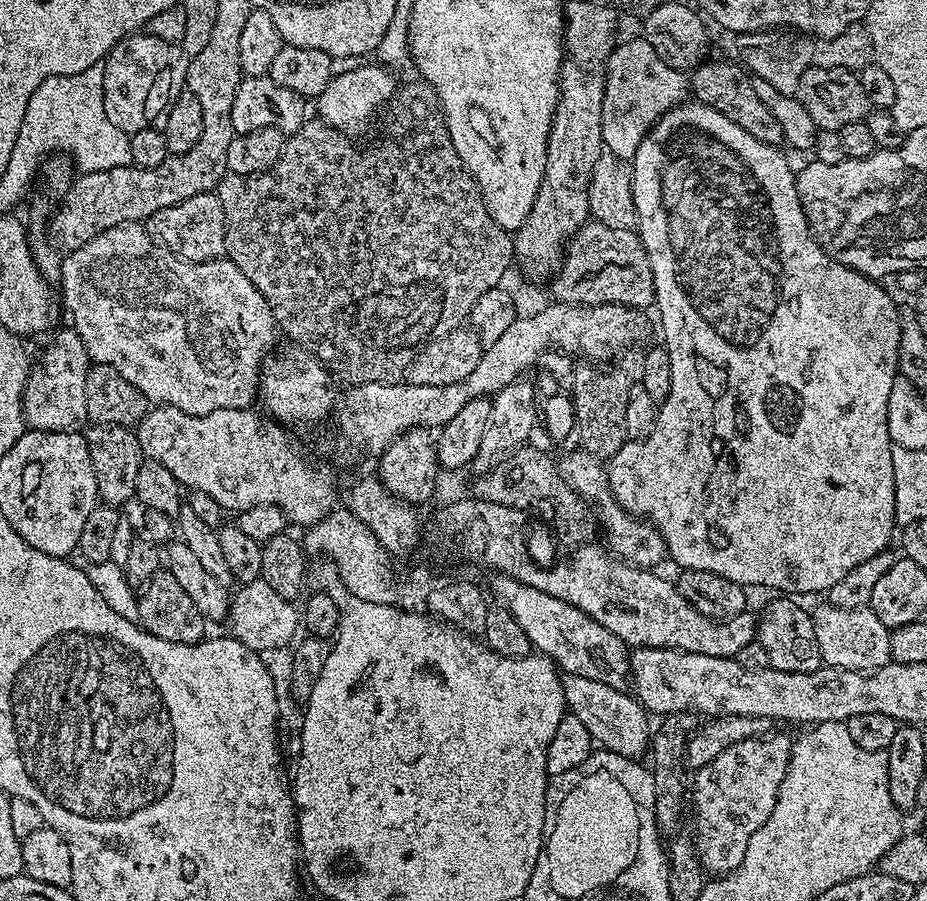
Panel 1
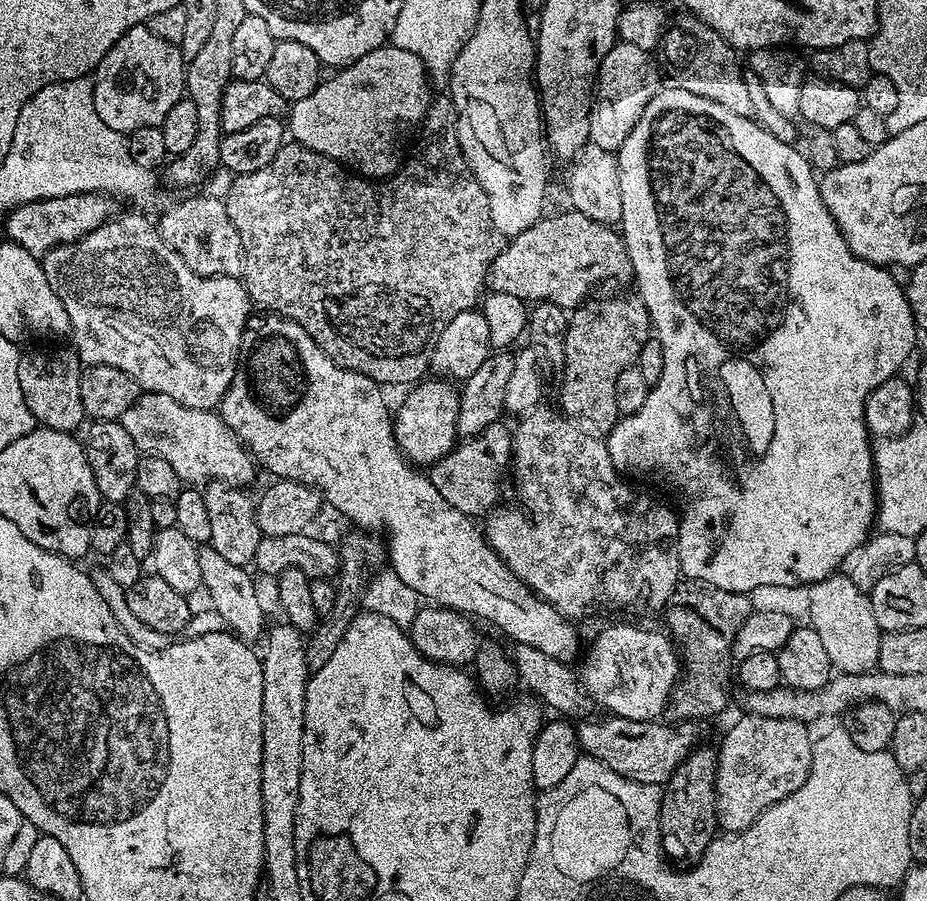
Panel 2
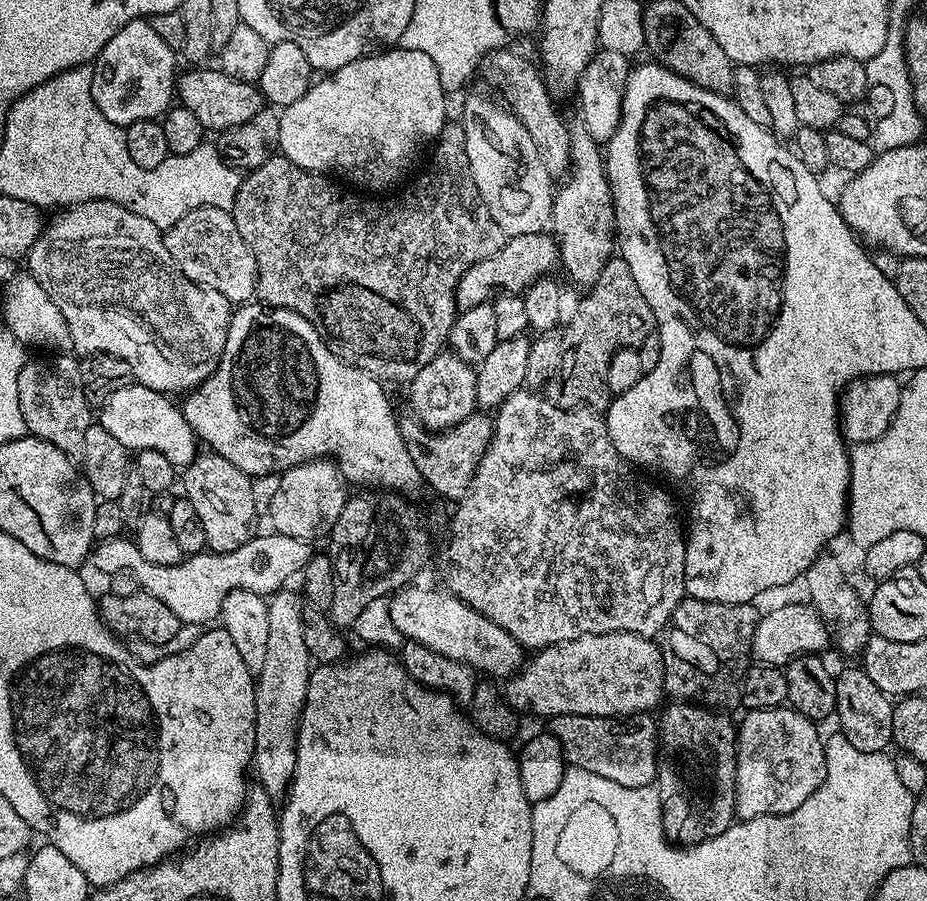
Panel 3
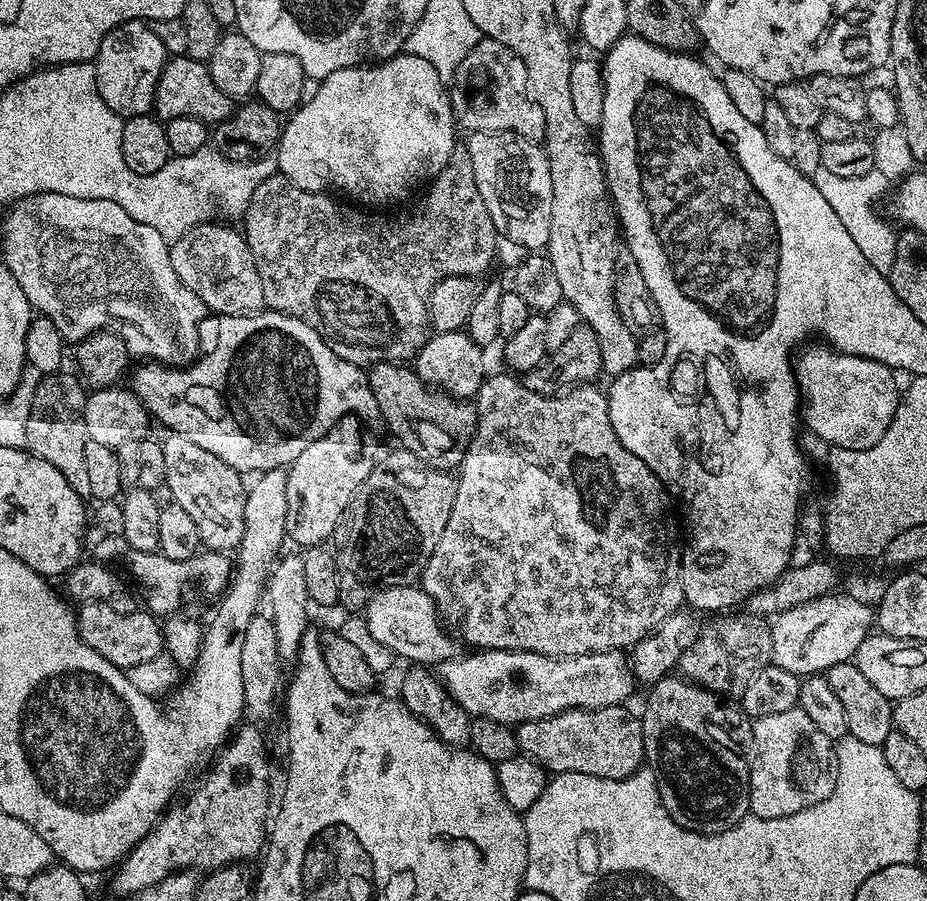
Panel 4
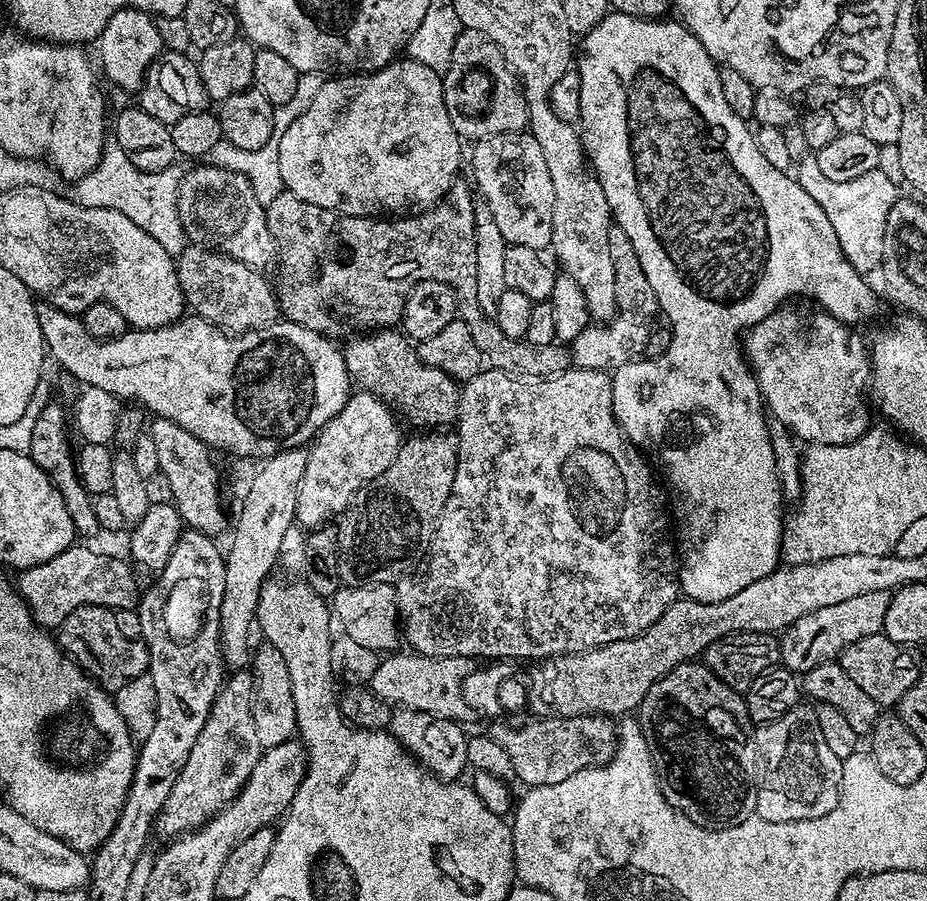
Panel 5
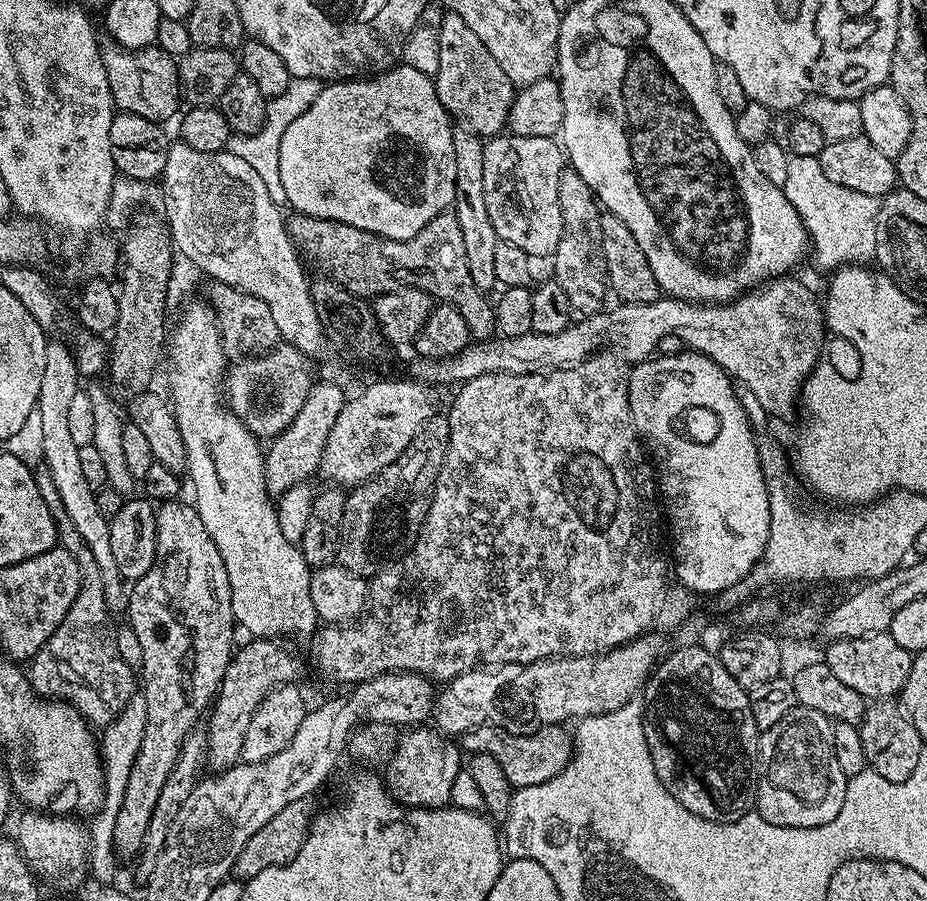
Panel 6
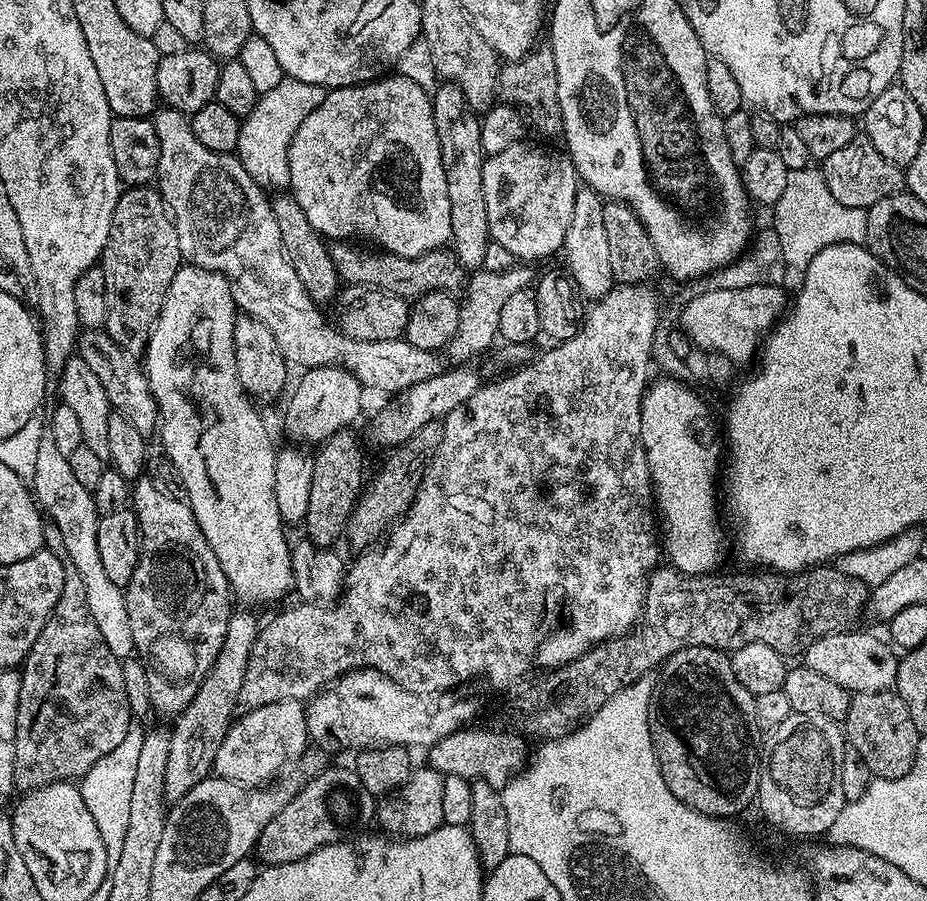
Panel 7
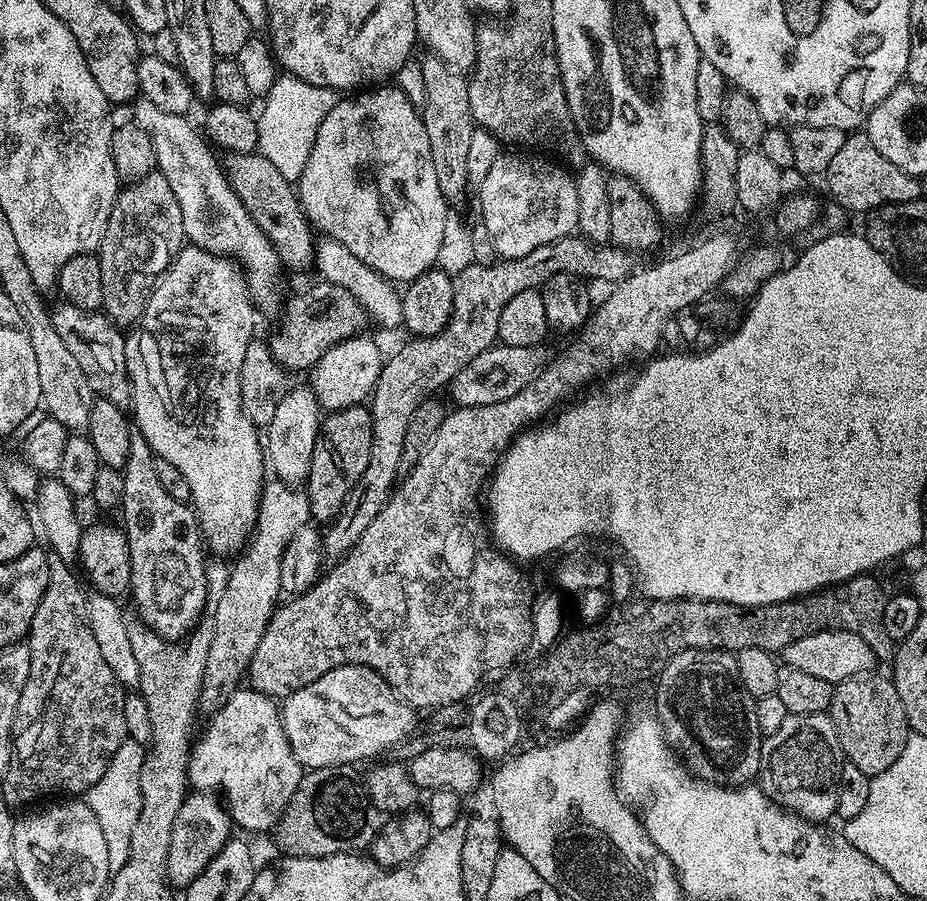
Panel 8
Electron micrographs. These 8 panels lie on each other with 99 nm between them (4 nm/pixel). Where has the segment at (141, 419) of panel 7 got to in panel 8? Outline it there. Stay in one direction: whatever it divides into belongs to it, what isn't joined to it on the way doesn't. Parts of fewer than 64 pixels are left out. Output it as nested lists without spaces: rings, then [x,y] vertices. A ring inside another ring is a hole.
[[[60,302],[57,308],[51,309],[51,313],[54,330],[58,330],[62,342],[66,342],[66,350],[70,350],[70,354],[74,354],[78,366],[82,366],[82,374],[86,374],[86,382],[90,382],[93,393],[101,400],[109,400],[117,404],[119,408],[127,409],[132,398],[132,383],[126,370],[125,333],[100,310],[83,312],[82,309],[75,308],[70,303]]]

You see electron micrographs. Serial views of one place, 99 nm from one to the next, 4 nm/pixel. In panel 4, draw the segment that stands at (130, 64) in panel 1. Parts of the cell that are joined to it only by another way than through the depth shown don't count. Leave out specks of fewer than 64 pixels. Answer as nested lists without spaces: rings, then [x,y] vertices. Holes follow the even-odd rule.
[[[131,20],[106,34],[95,58],[98,94],[110,110],[122,117],[147,116],[156,102],[156,87],[169,54],[151,23]]]

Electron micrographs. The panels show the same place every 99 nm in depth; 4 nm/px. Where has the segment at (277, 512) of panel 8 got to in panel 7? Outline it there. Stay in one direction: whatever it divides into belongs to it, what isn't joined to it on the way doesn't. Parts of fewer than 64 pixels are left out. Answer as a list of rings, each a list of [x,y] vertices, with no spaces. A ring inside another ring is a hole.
[[[233,611],[228,617],[226,634],[222,638],[222,648],[210,666],[206,678],[202,678],[202,686],[198,686],[198,694],[175,717],[173,728],[170,728],[170,758],[166,758],[166,782],[164,783],[165,801],[181,800],[198,782],[207,780],[213,771],[218,746],[222,746],[222,738],[226,738],[228,729],[237,715],[236,708],[240,704],[242,678],[246,676],[246,666],[250,660],[250,650],[256,641],[258,623],[251,616],[251,611]]]

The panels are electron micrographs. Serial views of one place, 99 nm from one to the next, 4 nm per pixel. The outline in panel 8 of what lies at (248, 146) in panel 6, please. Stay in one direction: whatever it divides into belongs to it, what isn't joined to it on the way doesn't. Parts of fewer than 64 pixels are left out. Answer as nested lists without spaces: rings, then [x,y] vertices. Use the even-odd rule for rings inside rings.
[[[277,75],[274,86],[270,86],[268,95],[263,97],[264,109],[256,116],[256,147],[266,162],[271,162],[278,169],[282,178],[289,182],[299,181],[318,134],[318,126],[322,126],[322,118],[330,114],[337,99],[333,89],[302,82],[302,78],[297,76]]]

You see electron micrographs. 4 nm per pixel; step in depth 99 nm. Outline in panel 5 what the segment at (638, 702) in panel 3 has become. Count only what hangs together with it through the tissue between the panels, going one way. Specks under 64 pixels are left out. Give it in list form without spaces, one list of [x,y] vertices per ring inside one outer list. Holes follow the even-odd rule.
[[[411,650],[403,651],[385,655],[378,670],[374,670],[370,691],[379,700],[392,706],[422,710],[431,716],[441,716],[457,722],[473,718],[474,712],[464,701],[463,696],[464,679],[474,671],[473,657],[421,656]]]

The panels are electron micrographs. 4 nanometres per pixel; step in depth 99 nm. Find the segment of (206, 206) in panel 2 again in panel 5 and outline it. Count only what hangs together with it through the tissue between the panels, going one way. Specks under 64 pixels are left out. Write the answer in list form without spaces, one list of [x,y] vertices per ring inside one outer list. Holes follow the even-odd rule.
[[[185,247],[183,254],[178,258],[176,273],[178,274],[180,289],[184,291],[185,305],[195,315],[202,317],[210,324],[215,324],[217,328],[229,334],[265,328],[277,323],[278,317],[281,315],[277,293],[274,291],[273,285],[272,288],[268,285],[268,280],[264,277],[263,271],[246,266],[242,262],[224,256],[211,248]]]

